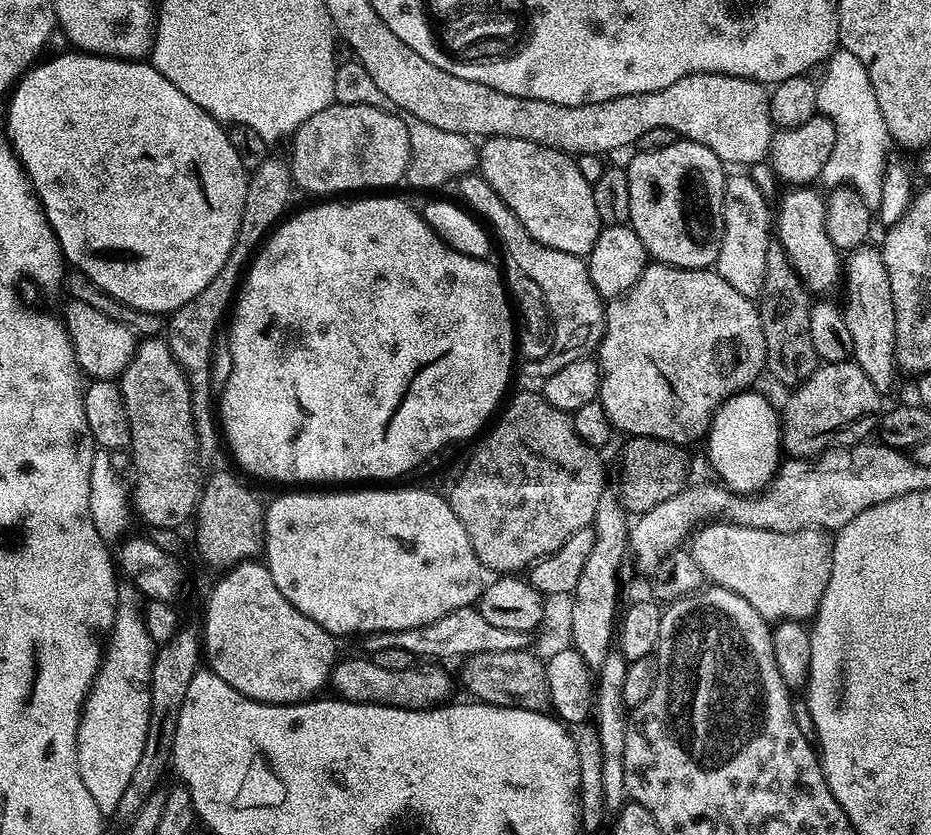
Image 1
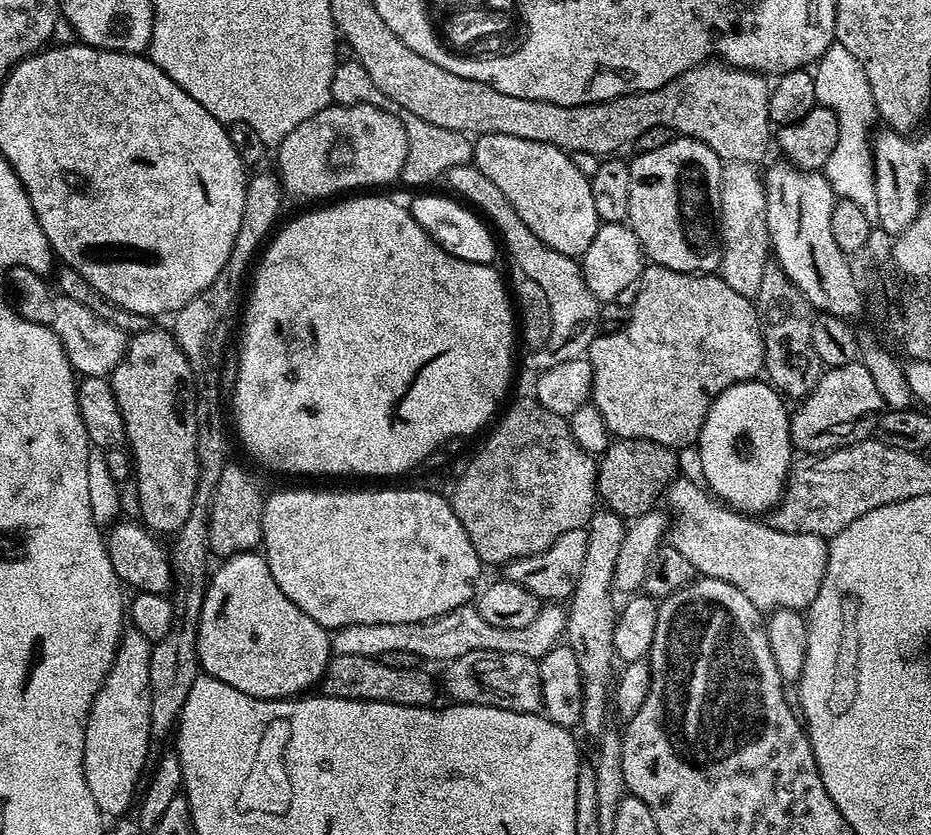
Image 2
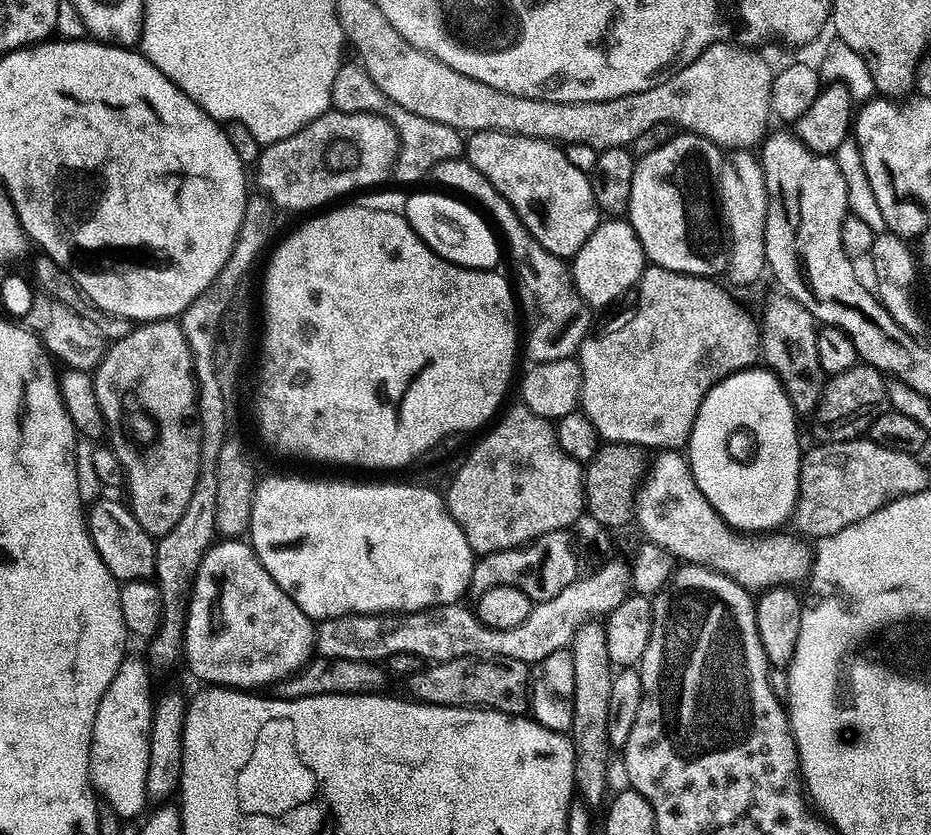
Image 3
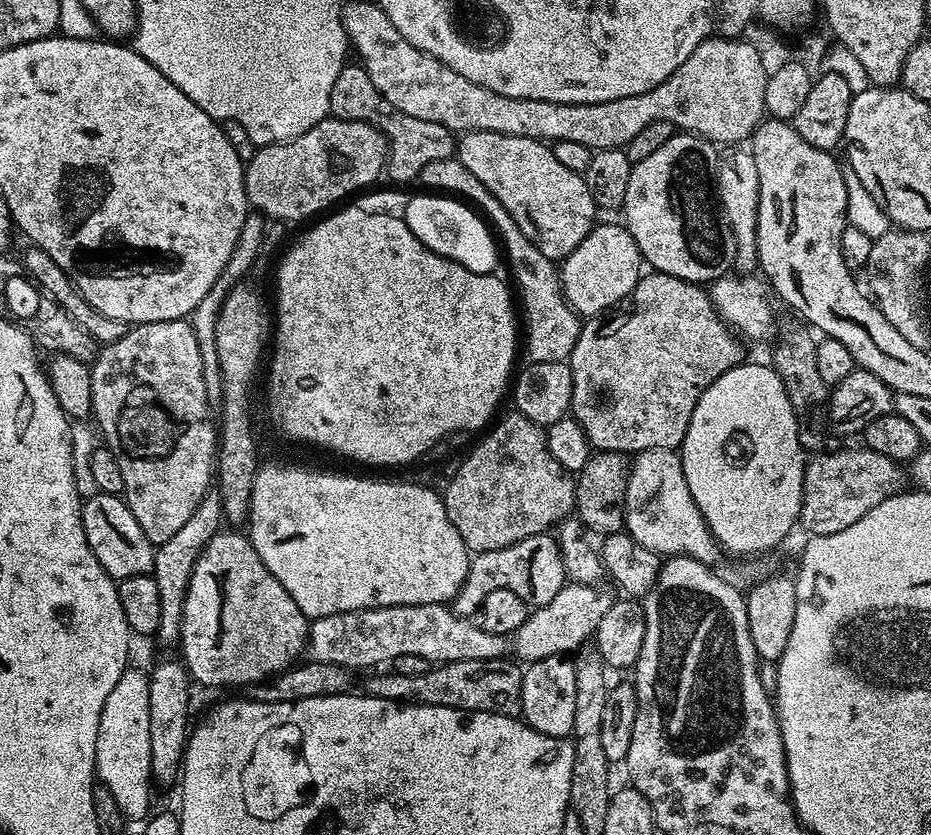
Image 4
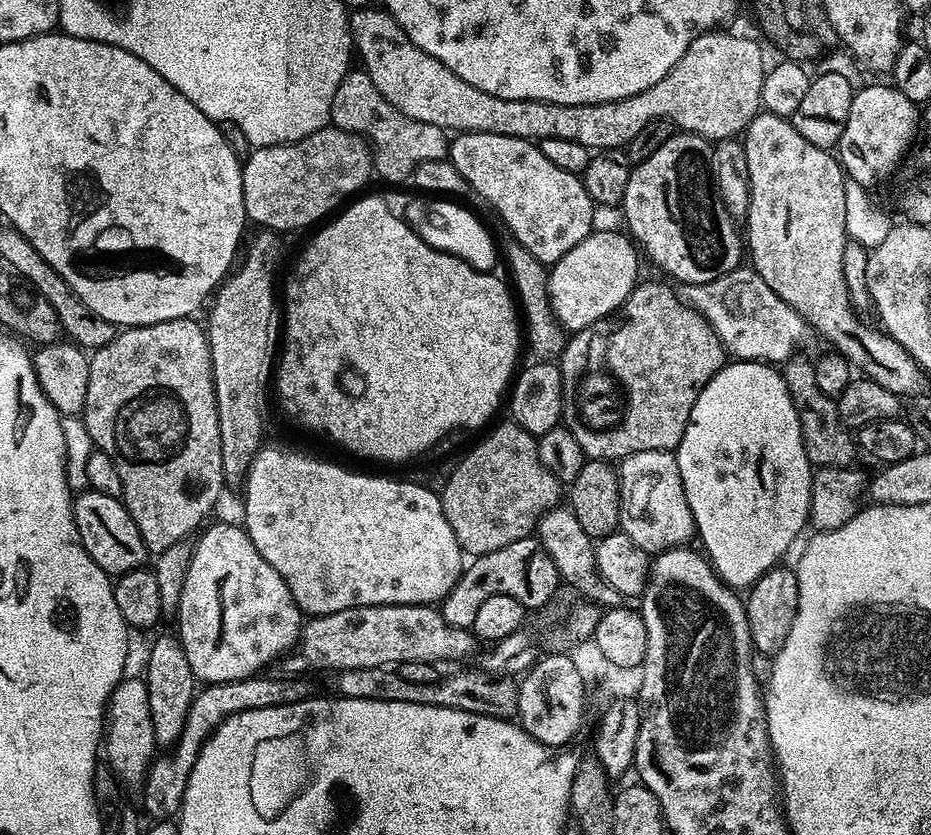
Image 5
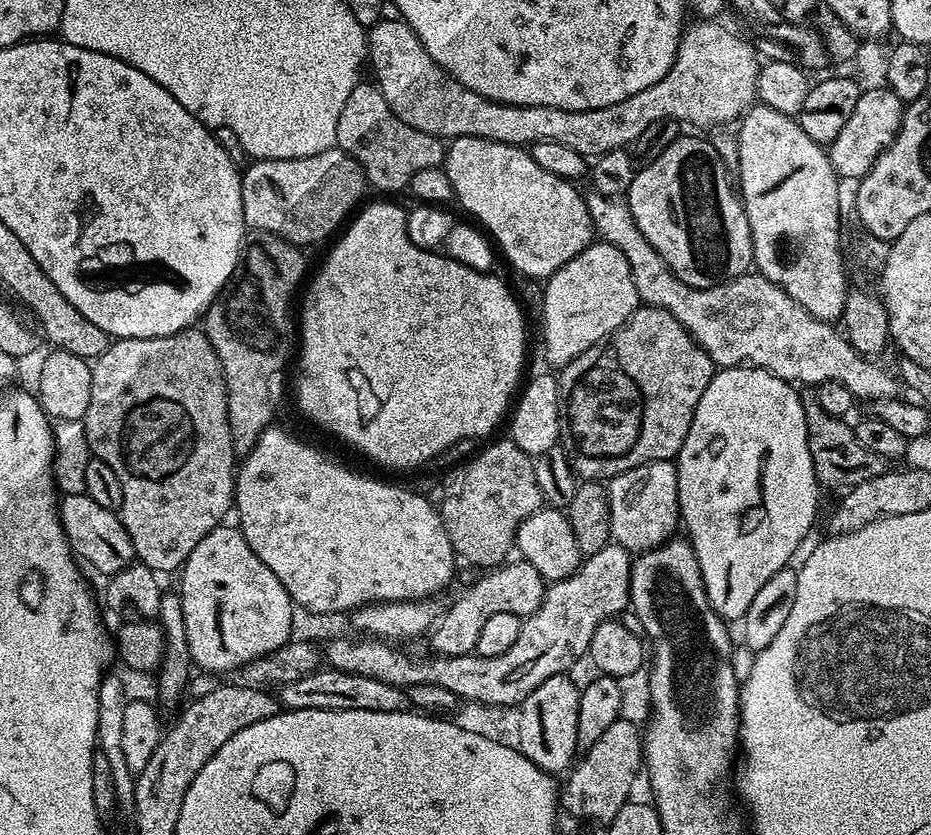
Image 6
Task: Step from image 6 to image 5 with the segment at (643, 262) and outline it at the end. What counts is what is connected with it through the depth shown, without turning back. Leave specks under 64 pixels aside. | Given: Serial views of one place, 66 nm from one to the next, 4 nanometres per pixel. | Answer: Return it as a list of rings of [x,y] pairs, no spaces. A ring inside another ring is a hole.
[[[741,266],[727,272],[722,278],[691,289],[691,303],[710,322],[729,353],[736,360],[767,362],[773,366],[783,365],[785,360],[797,355],[796,347],[807,338],[810,325],[796,313],[751,266]]]

